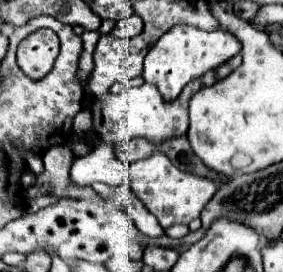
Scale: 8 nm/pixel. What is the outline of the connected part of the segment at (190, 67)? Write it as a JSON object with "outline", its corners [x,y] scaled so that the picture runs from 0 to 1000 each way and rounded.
{"outline":[[[615,92],[523,188],[509,283],[516,305],[551,313],[580,371],[615,371],[671,298],[707,290],[721,268],[777,246],[792,224],[841,202],[848,180],[848,143],[806,114],[707,114],[671,92]]]}

